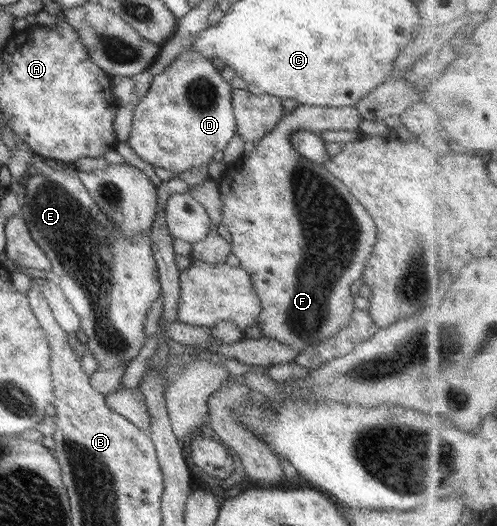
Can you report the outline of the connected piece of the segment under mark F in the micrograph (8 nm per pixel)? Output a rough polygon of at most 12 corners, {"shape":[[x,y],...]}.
{"shape":[[299,104],[217,181],[264,336],[296,351],[351,322],[376,225],[298,130]]}

